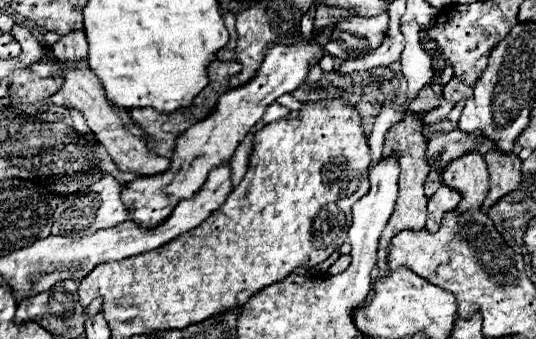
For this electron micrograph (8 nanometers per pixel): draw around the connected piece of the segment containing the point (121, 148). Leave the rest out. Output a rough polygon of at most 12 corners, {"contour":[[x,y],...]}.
{"contour":[[46,45],[28,65],[62,75],[50,99],[80,111],[120,171],[154,175],[170,159],[146,147],[88,61],[64,61]]}

